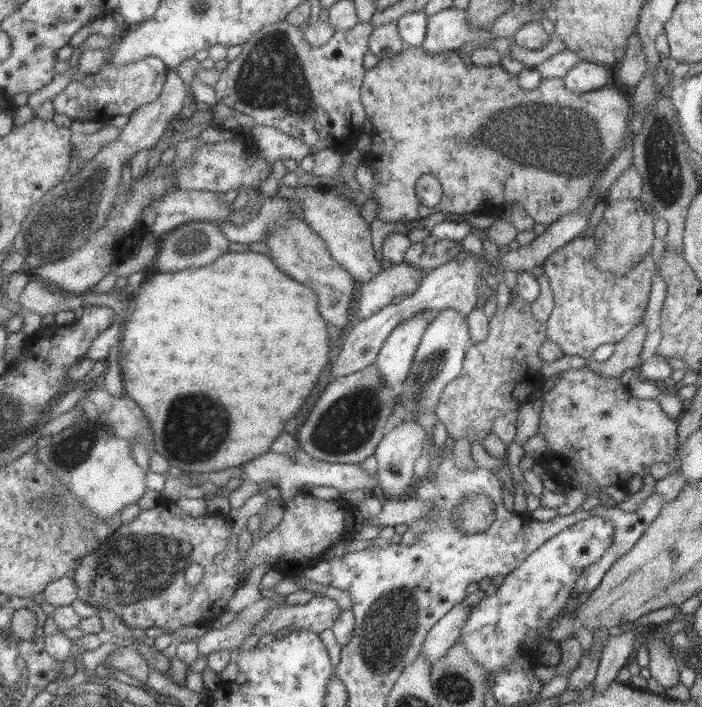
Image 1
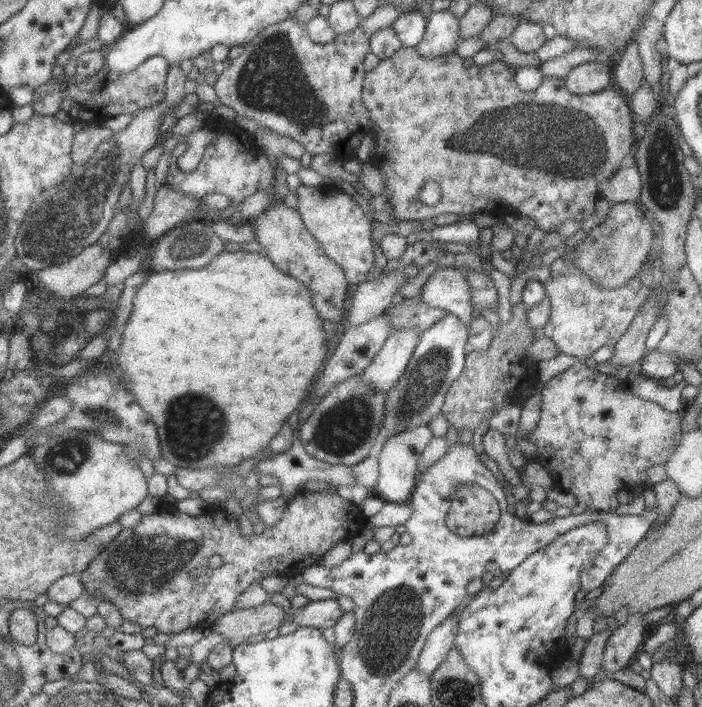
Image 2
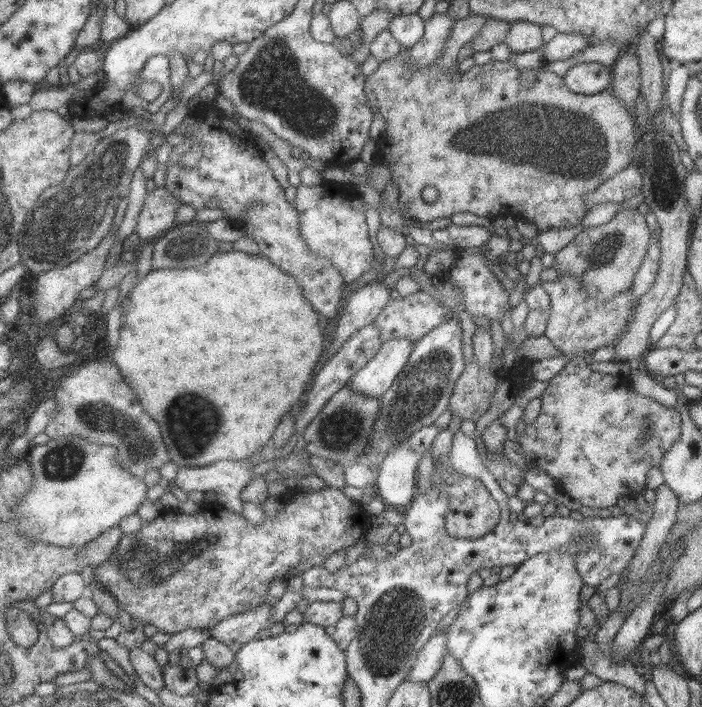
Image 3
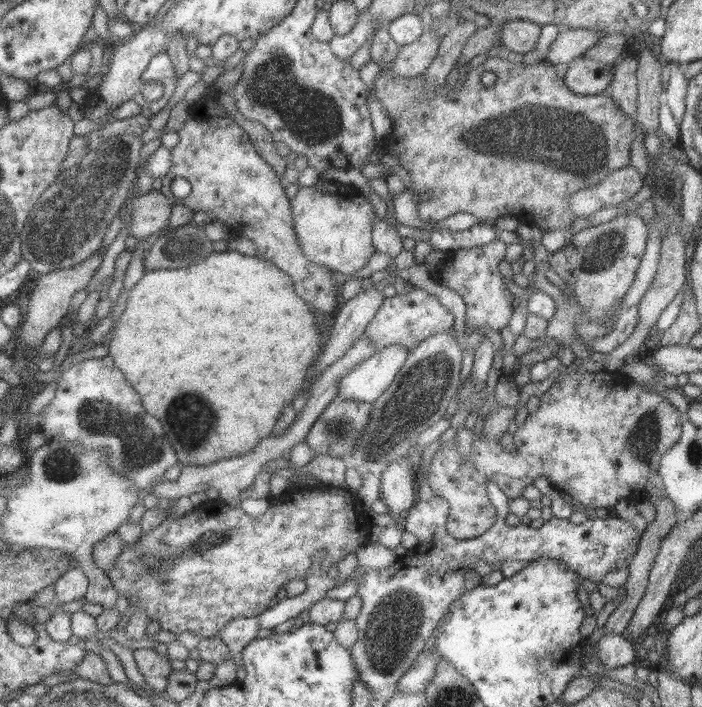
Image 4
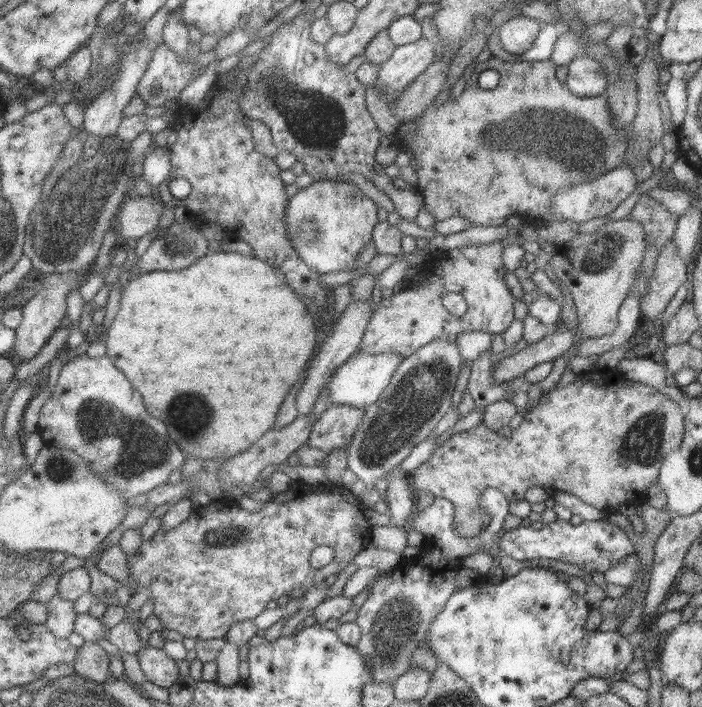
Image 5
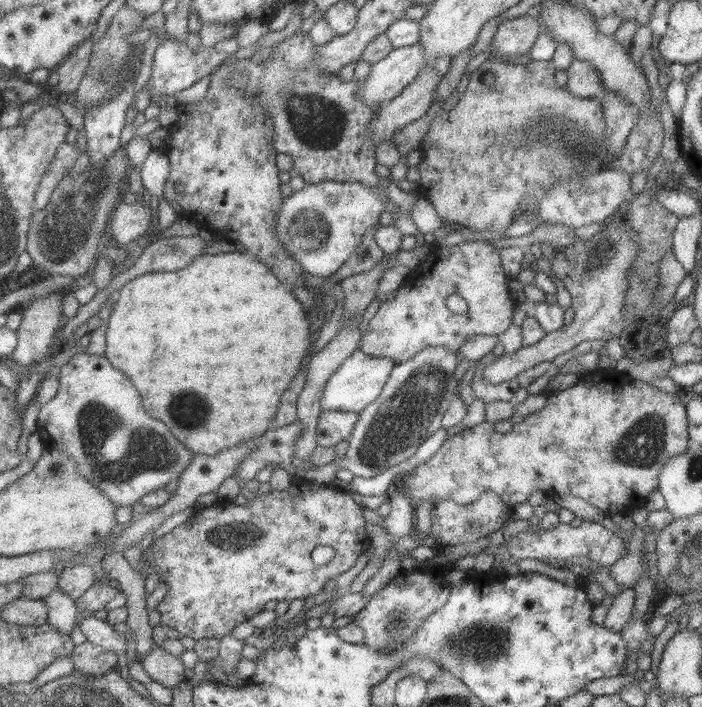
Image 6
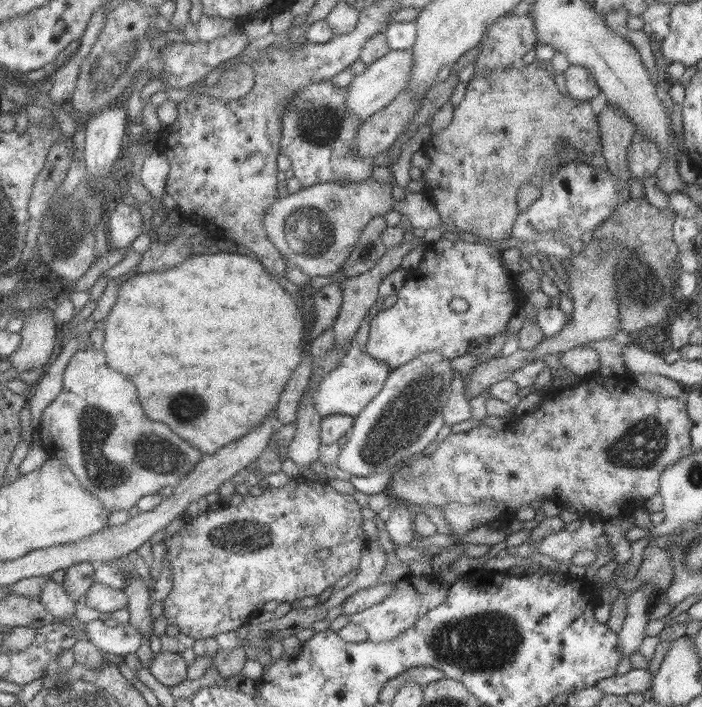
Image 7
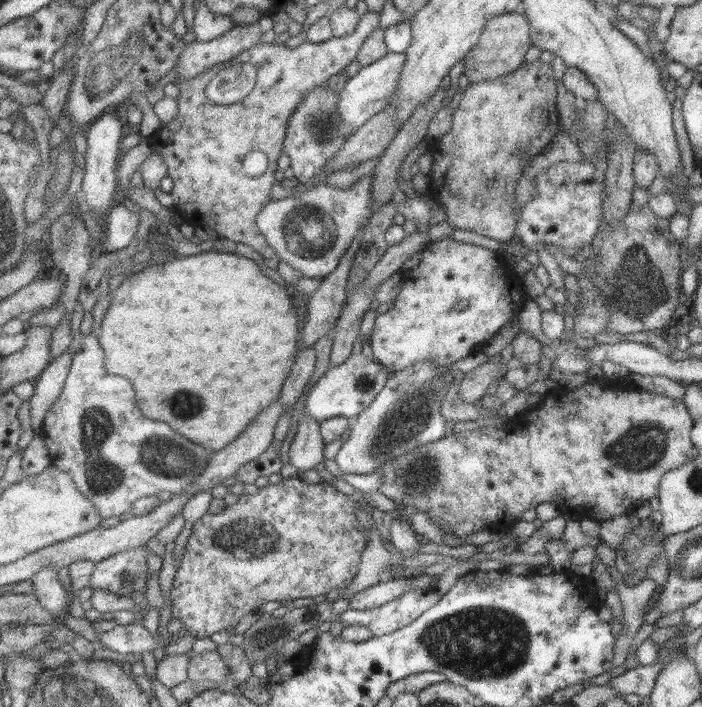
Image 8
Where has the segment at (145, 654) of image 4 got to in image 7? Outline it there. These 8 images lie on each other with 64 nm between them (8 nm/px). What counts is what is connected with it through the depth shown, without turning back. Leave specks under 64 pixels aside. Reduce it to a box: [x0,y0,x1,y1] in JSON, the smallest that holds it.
[147,651,187,687]

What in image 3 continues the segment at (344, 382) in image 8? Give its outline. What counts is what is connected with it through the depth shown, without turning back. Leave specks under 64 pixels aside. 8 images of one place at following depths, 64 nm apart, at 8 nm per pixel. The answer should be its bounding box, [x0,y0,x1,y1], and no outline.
[347,339,413,398]

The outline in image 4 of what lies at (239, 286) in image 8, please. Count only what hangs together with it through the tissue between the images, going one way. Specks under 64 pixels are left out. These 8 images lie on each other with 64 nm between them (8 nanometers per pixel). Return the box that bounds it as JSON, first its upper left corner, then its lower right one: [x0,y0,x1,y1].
[106,250,321,466]

